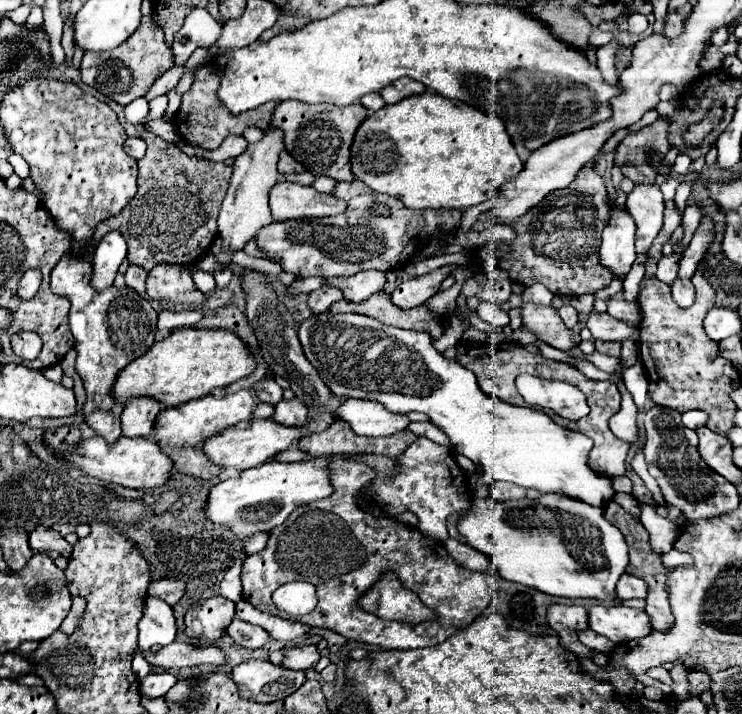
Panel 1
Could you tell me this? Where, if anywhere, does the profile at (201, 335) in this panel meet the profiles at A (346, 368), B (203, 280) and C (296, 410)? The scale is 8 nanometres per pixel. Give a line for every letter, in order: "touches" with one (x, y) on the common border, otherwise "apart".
A: apart
B: apart
C: apart

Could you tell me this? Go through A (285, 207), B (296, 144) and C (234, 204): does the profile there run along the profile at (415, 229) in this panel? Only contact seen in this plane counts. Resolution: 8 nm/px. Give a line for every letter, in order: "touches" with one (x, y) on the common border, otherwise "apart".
A: touches (320, 216)
B: touches (346, 180)
C: touches (263, 227)

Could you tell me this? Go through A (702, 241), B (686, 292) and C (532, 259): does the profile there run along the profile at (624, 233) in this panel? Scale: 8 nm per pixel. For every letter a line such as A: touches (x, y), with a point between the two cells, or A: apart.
A: apart
B: apart
C: touches (601, 242)

